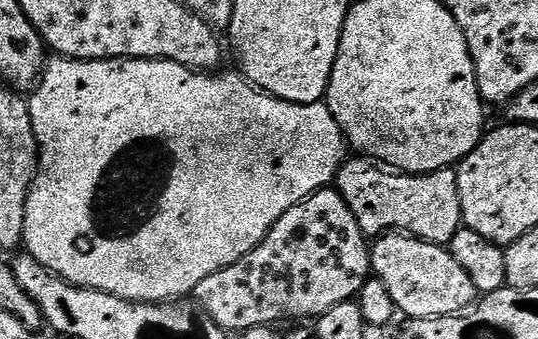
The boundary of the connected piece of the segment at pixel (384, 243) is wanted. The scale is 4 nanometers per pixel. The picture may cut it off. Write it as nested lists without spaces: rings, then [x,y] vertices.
[[[391,231],[370,245],[370,267],[373,276],[388,287],[394,308],[399,314],[407,313],[415,322],[429,317],[452,317],[467,312],[475,304],[476,290],[468,271],[456,263],[449,248],[433,245],[401,231]]]

